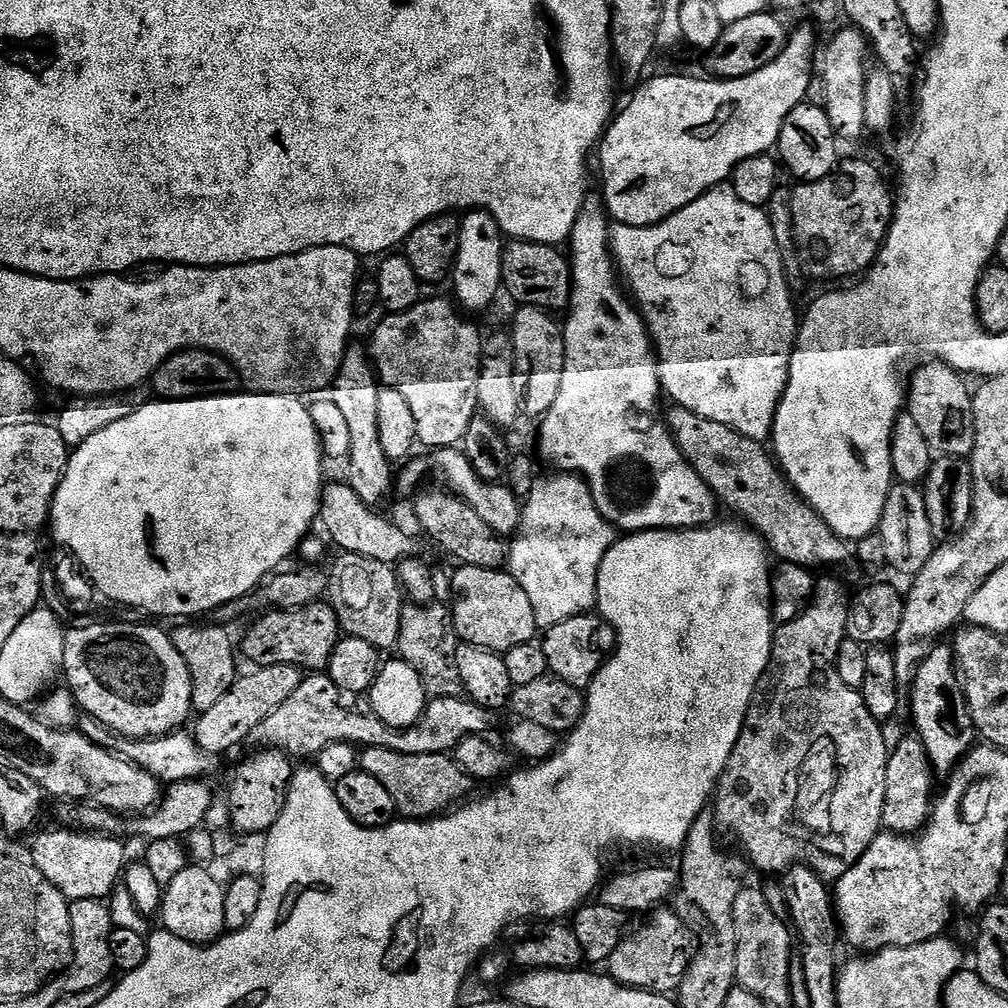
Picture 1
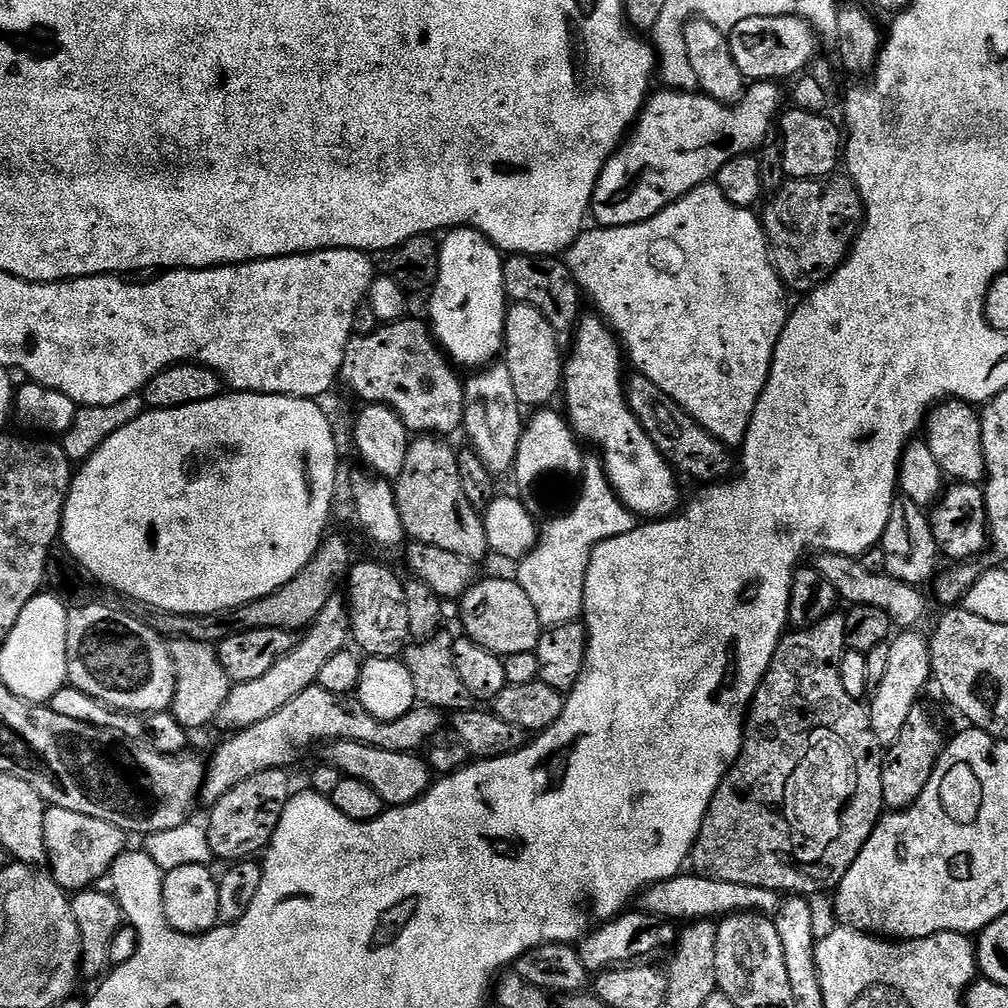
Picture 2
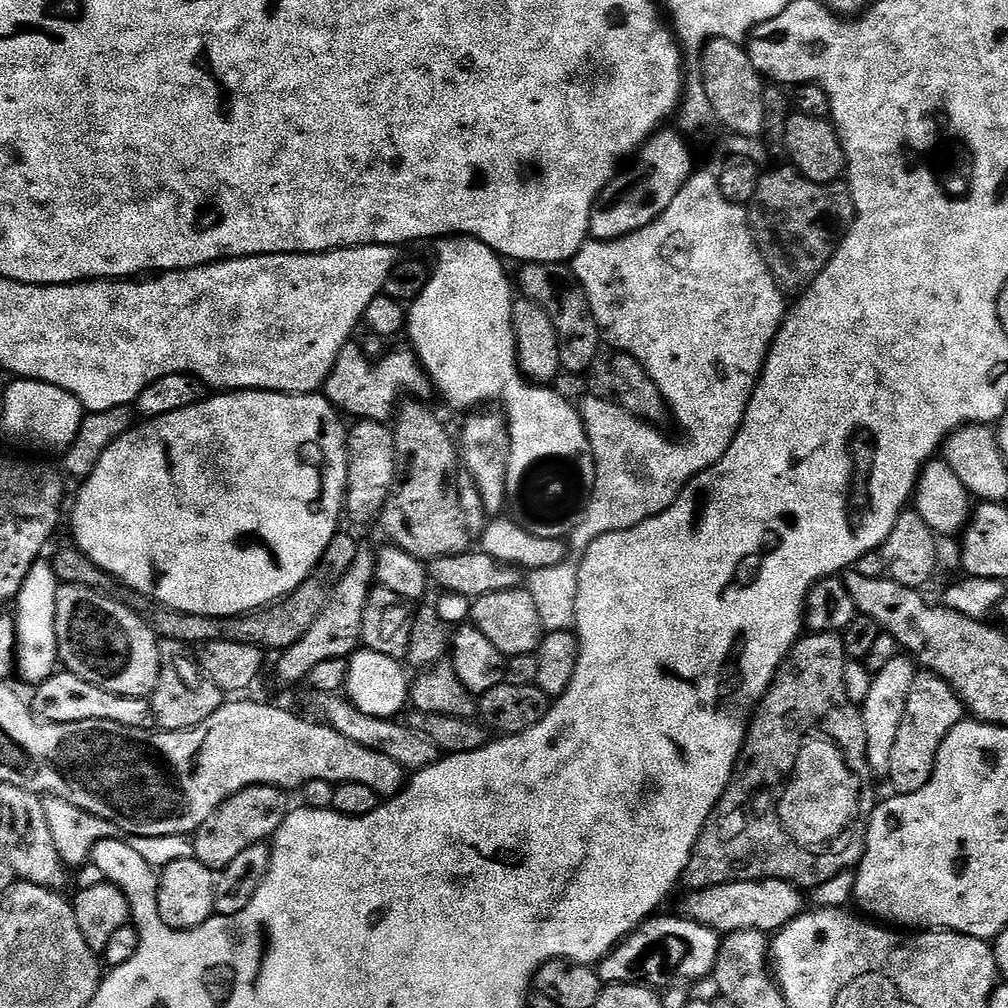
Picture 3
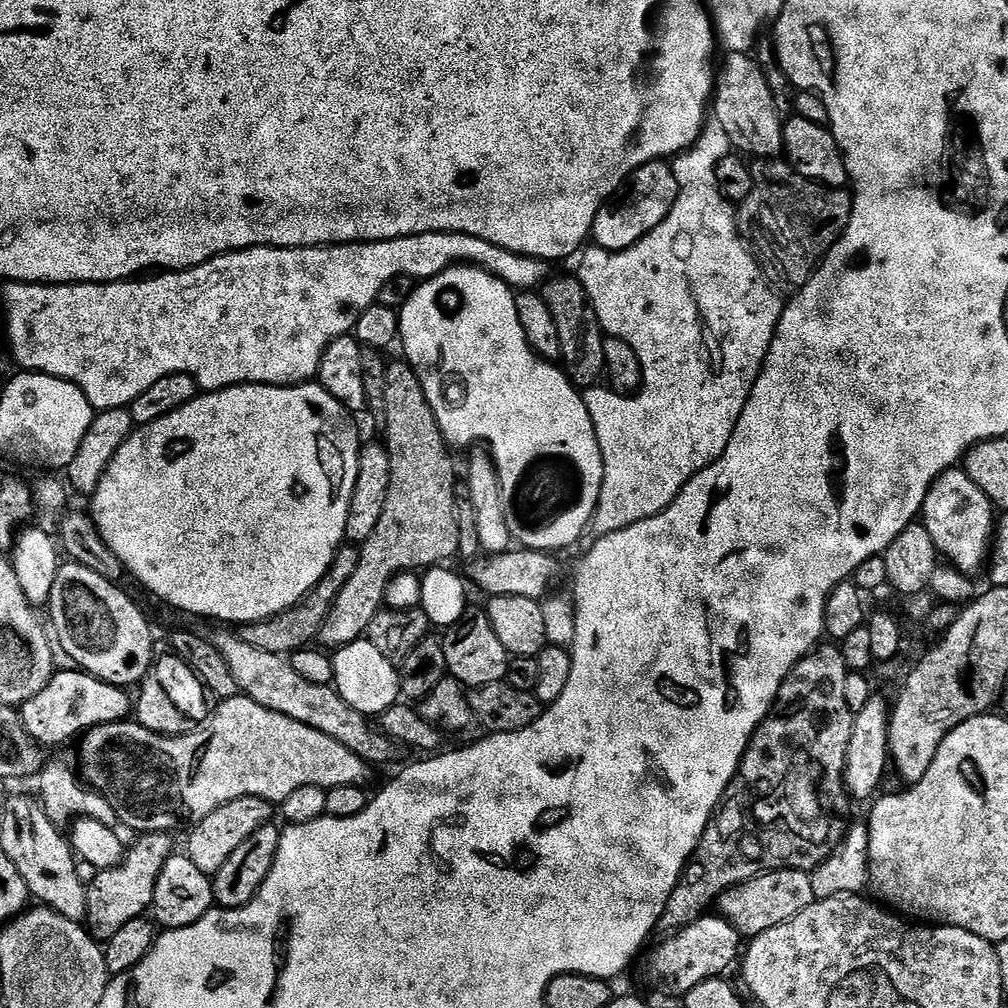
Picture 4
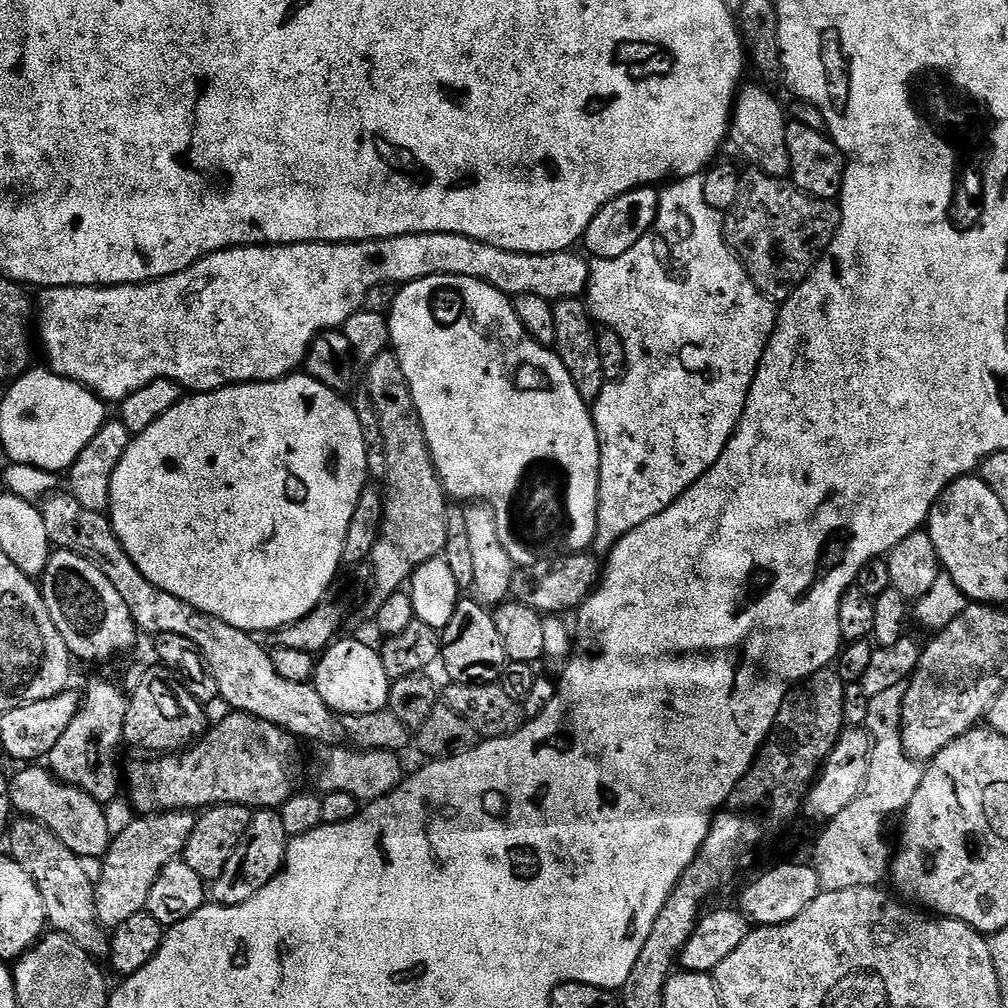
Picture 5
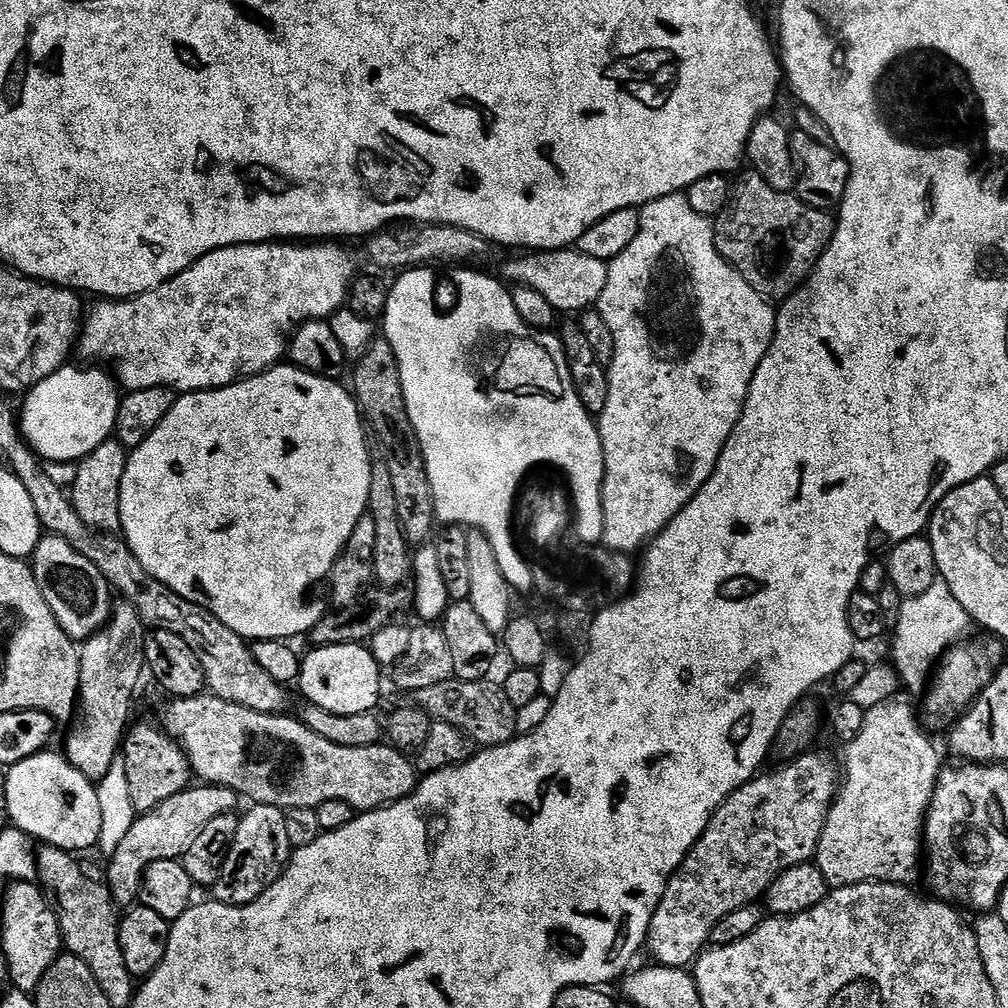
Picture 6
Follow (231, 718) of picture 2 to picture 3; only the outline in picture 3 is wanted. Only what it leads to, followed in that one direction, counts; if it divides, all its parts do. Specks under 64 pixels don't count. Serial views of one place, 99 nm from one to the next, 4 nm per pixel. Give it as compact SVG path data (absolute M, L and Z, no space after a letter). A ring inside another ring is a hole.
M361 546L358 550L358 558L350 570L342 577L342 582L334 586L334 594L330 594L330 602L326 602L326 610L318 614L314 626L294 642L294 646L285 648L279 653L276 664L276 676L284 684L301 684L307 681L310 670L319 666L330 658L342 658L348 660L352 653L357 651L362 644L362 618L366 610L368 595L372 593L376 578L376 552Z

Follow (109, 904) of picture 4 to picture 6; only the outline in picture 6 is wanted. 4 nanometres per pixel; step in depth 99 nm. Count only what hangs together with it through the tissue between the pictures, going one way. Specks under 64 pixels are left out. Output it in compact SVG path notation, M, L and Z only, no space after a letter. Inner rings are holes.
M190 786L184 792L174 794L174 798L166 798L154 810L137 815L136 821L130 826L126 838L118 842L118 846L110 853L112 860L108 864L106 883L112 899L120 906L132 906L137 903L142 886L142 878L146 870L159 860L174 860L183 857L194 838L218 814L236 812L238 794L226 786Z

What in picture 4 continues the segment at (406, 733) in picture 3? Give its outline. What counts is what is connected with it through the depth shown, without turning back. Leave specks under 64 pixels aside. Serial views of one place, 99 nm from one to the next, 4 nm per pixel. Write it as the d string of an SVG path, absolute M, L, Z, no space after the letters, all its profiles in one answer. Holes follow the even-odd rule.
M224 631L228 632L211 633L212 644L218 654L222 654L226 666L230 666L237 689L258 702L258 706L266 706L266 710L278 710L278 714L286 714L286 718L294 718L314 730L322 730L322 734L330 734L330 738L338 738L342 746L348 746L369 766L392 764L399 758L401 745L384 735L369 717L351 708L335 687L314 686L314 682L306 682L306 678L300 677L298 670L294 670L291 659L278 654L266 654L266 650L258 650L250 646L250 642L242 642L235 631Z

